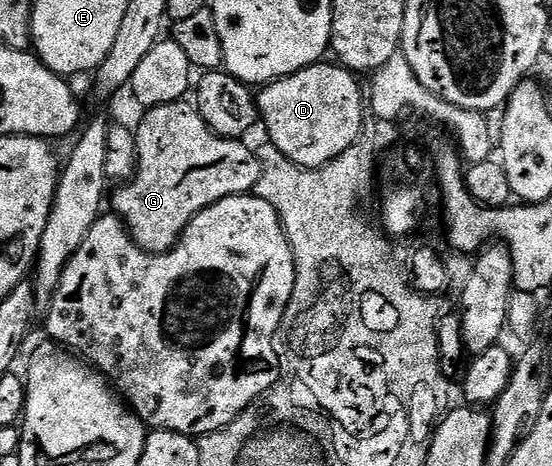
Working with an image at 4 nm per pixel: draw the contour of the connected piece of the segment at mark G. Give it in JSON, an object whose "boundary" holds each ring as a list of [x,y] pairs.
{"boundary":[[[186,101],[158,105],[147,110],[136,130],[138,136],[138,172],[128,183],[113,192],[113,214],[122,220],[134,243],[152,255],[162,255],[177,245],[186,227],[204,209],[233,195],[248,195],[257,188],[262,164],[257,154],[245,147],[245,142],[217,135],[200,117],[197,106]]]}

